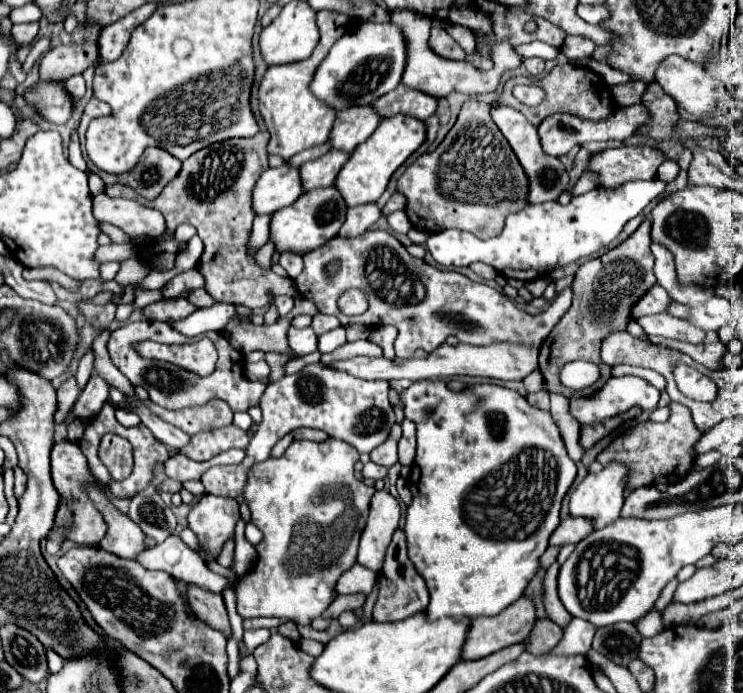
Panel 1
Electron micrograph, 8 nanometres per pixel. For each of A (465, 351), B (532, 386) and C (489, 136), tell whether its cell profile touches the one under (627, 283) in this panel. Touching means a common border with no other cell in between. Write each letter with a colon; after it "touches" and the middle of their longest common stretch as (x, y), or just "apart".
A: touches (537, 357)
B: touches (540, 374)
C: apart

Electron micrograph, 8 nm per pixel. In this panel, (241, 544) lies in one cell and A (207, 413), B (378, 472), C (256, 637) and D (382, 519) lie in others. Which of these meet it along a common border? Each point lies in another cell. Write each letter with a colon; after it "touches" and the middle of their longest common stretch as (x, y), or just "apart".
A: apart
B: apart
C: apart
D: apart

